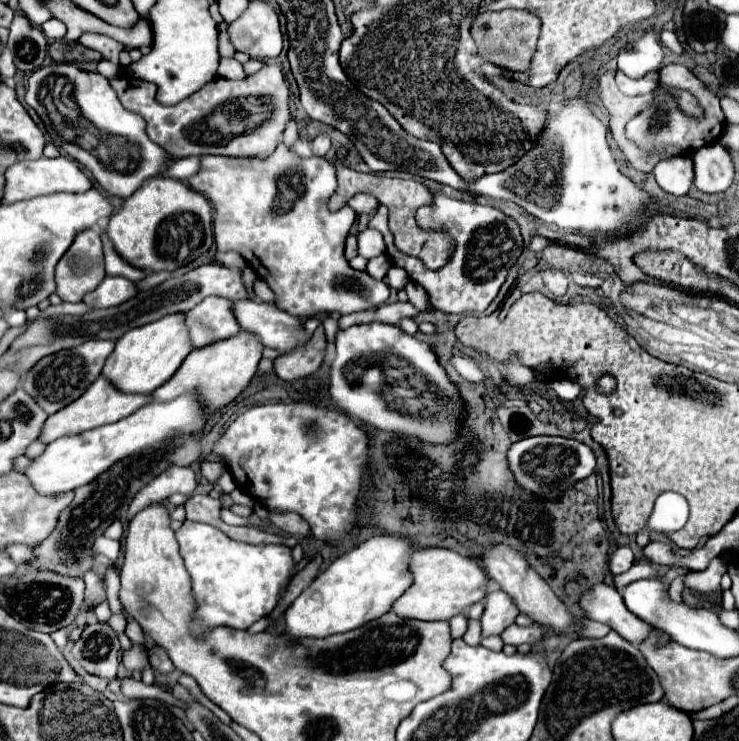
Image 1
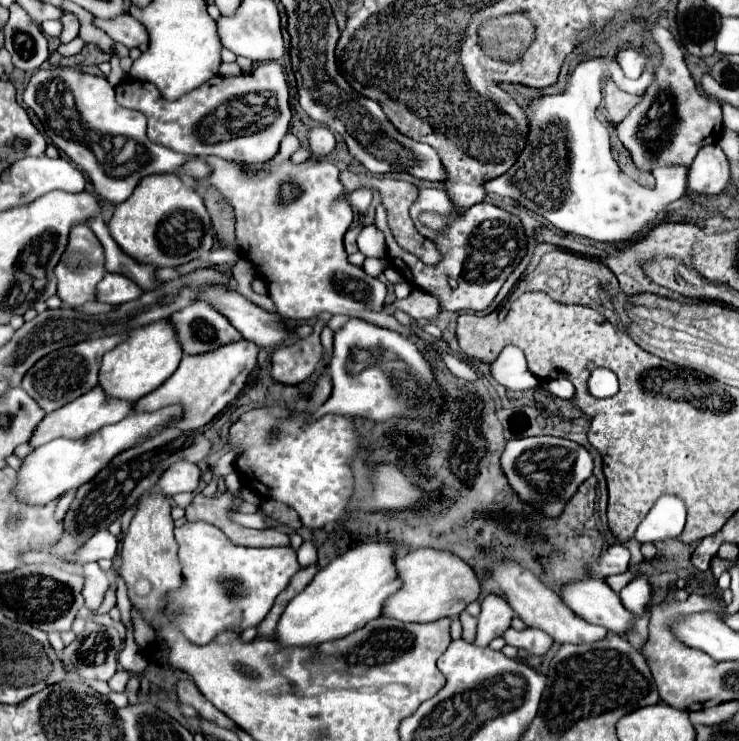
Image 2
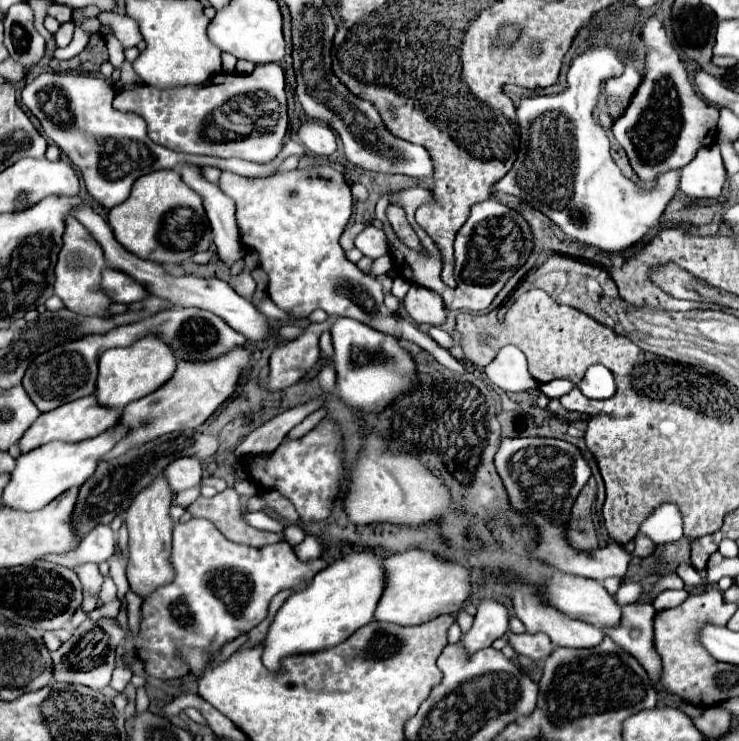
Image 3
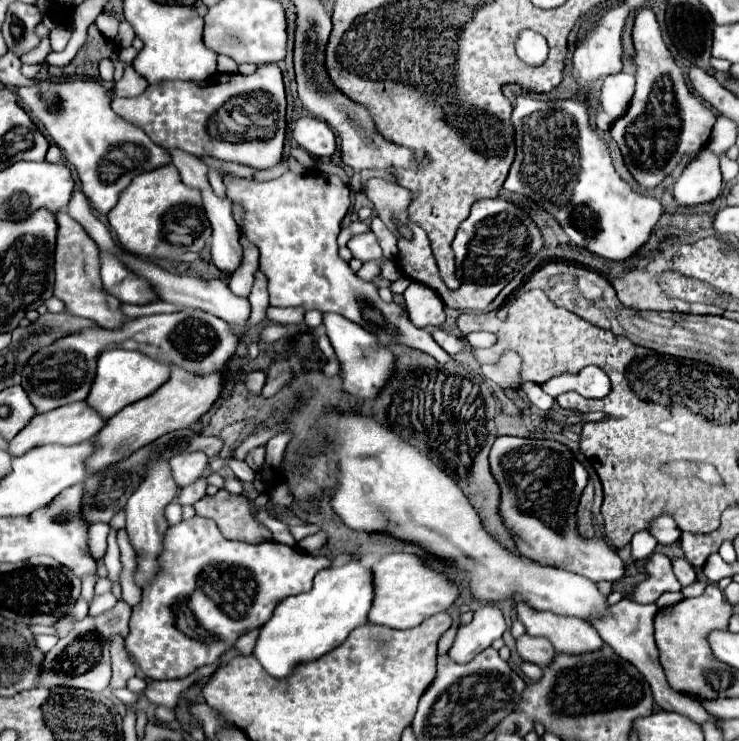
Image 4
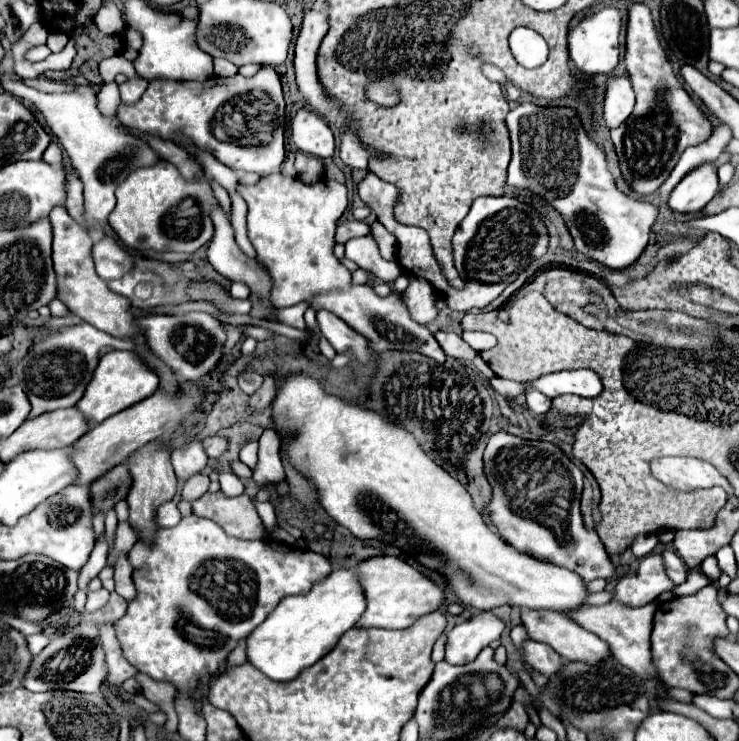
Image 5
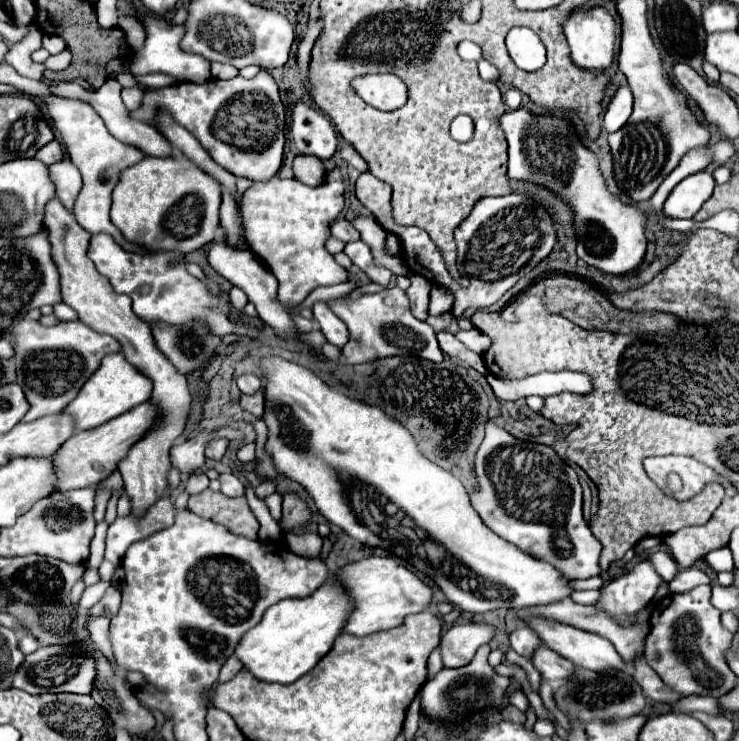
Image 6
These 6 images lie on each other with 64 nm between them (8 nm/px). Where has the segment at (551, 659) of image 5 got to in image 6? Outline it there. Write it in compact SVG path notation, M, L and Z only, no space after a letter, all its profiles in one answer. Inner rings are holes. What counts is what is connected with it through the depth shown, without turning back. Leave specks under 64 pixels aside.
M546 646L540 648L540 652L536 652L536 656L532 656L532 664L542 674L542 678L548 682L570 680L570 676L576 672L576 666L570 660L560 658L556 652L552 652Z

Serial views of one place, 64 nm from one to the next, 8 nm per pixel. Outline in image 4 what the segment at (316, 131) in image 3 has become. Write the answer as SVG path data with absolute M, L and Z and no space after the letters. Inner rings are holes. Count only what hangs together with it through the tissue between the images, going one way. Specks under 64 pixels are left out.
M300 116L294 124L292 138L314 158L332 156L336 150L336 138L332 128L324 120L318 120L314 116Z

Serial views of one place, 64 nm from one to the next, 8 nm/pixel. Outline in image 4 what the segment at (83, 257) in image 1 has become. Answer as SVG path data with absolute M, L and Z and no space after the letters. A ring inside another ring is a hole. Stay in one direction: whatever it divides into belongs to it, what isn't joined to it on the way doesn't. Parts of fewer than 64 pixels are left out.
M58 210L54 216L56 216L56 224L58 224L56 250L54 250L54 270L56 270L54 296L60 298L66 304L66 310L74 316L88 318L88 320L96 322L100 328L106 328L106 330L122 328L122 324L126 320L126 316L120 310L122 302L116 300L114 296L110 296L102 288L96 242L64 210Z

